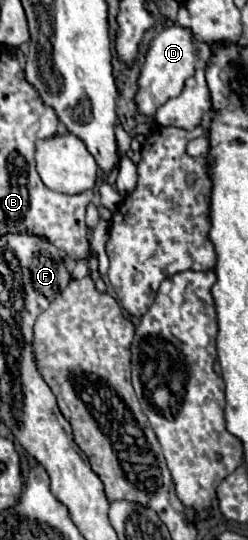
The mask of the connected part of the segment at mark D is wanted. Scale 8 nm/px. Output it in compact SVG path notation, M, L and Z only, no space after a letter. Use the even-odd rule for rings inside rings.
M170 26L170 28L164 28L158 32L158 36L152 40L150 44L150 50L146 54L146 60L144 60L144 66L142 66L142 72L140 72L140 80L138 80L138 96L136 96L136 102L138 102L138 108L142 114L146 116L154 116L156 110L168 100L168 98L174 98L182 92L184 88L184 82L194 74L194 68L196 68L196 62L198 60L208 60L210 56L210 46L206 42L198 42L194 36L192 36L192 30L190 28L184 28L184 26Z

